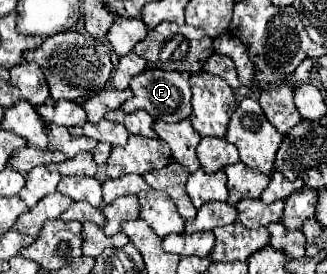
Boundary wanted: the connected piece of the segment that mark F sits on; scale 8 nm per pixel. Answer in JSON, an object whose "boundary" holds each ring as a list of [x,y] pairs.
{"boundary":[[[145,69],[131,81],[131,91],[133,97],[123,103],[125,113],[133,111],[147,111],[159,121],[167,123],[177,123],[183,121],[191,115],[191,89],[189,89],[189,73],[179,73],[179,71],[163,71],[163,69]]]}

